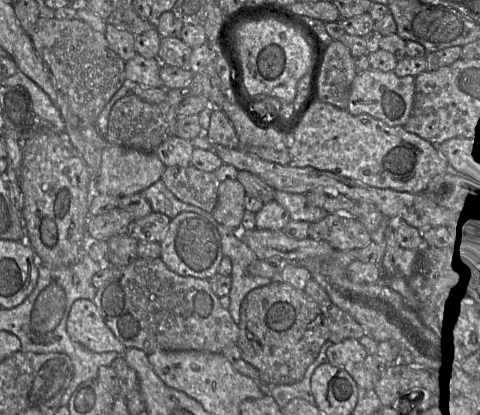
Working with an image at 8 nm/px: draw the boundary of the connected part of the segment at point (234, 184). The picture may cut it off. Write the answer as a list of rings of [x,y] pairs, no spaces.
[[[235,180],[219,182],[216,205],[211,212],[217,223],[230,230],[239,231],[246,193],[243,186]]]

